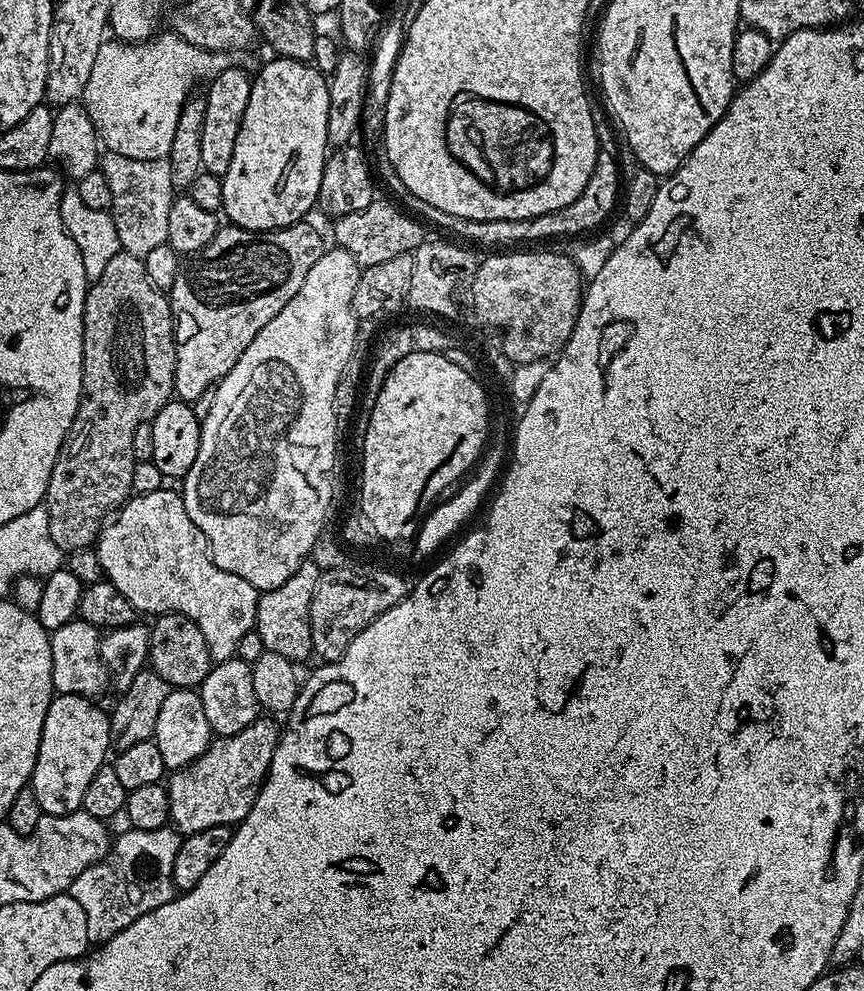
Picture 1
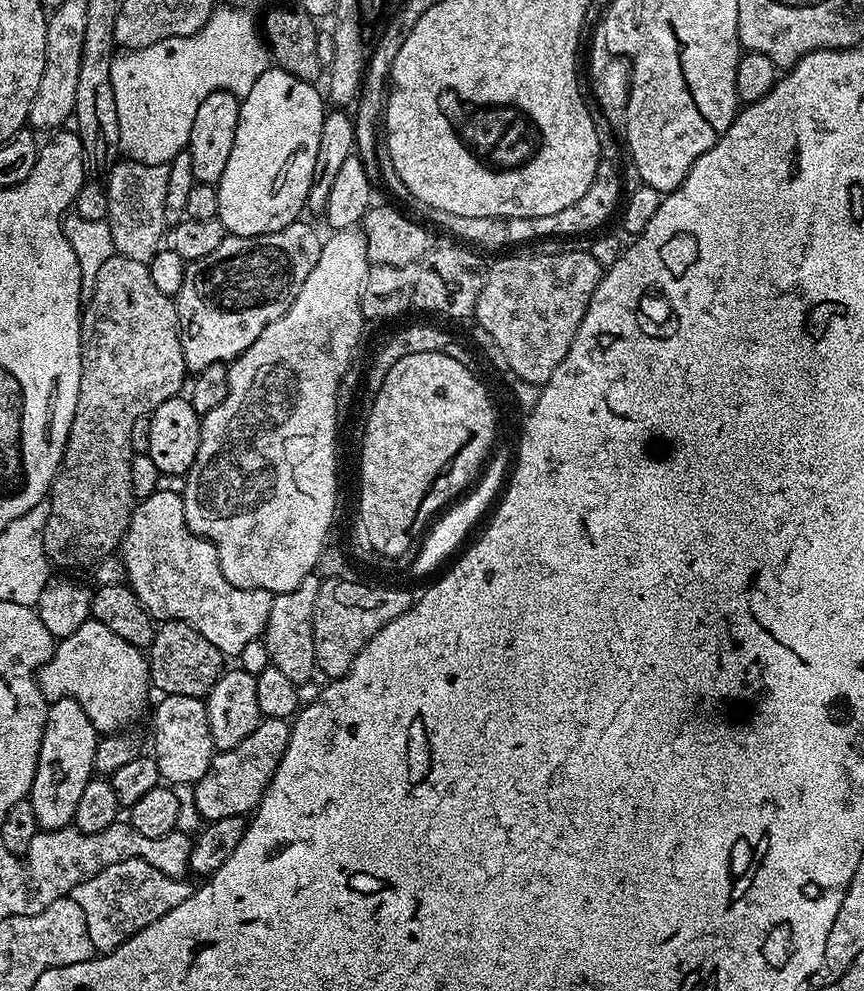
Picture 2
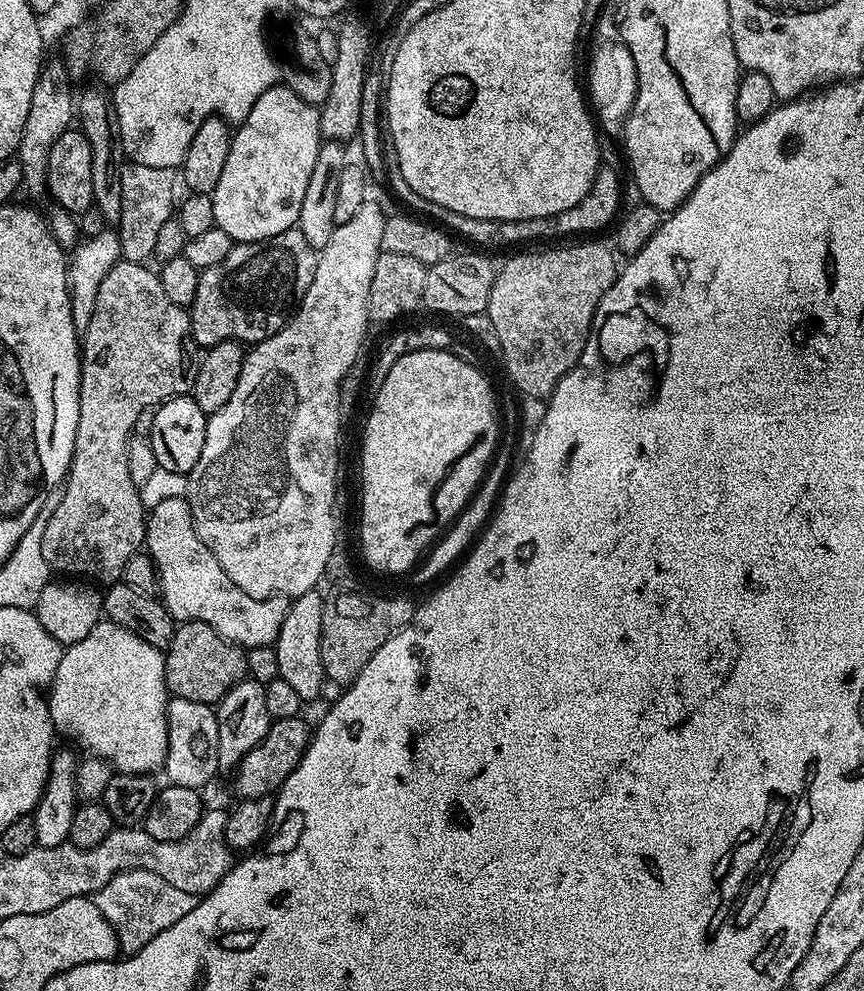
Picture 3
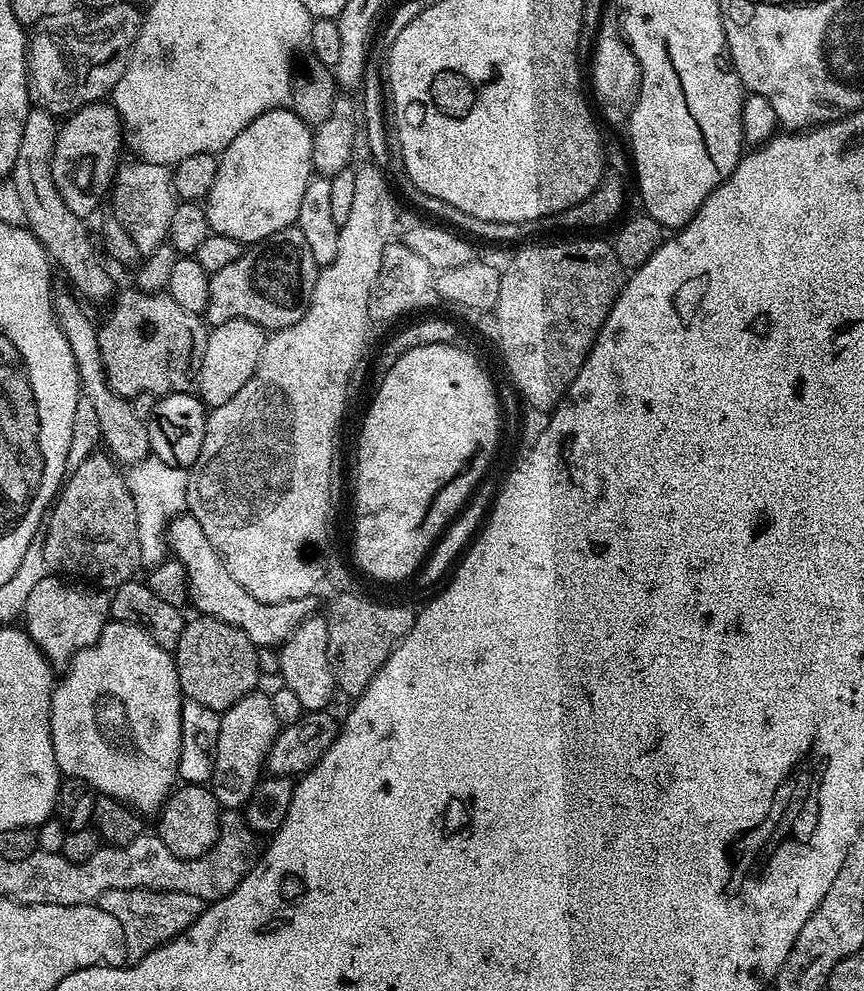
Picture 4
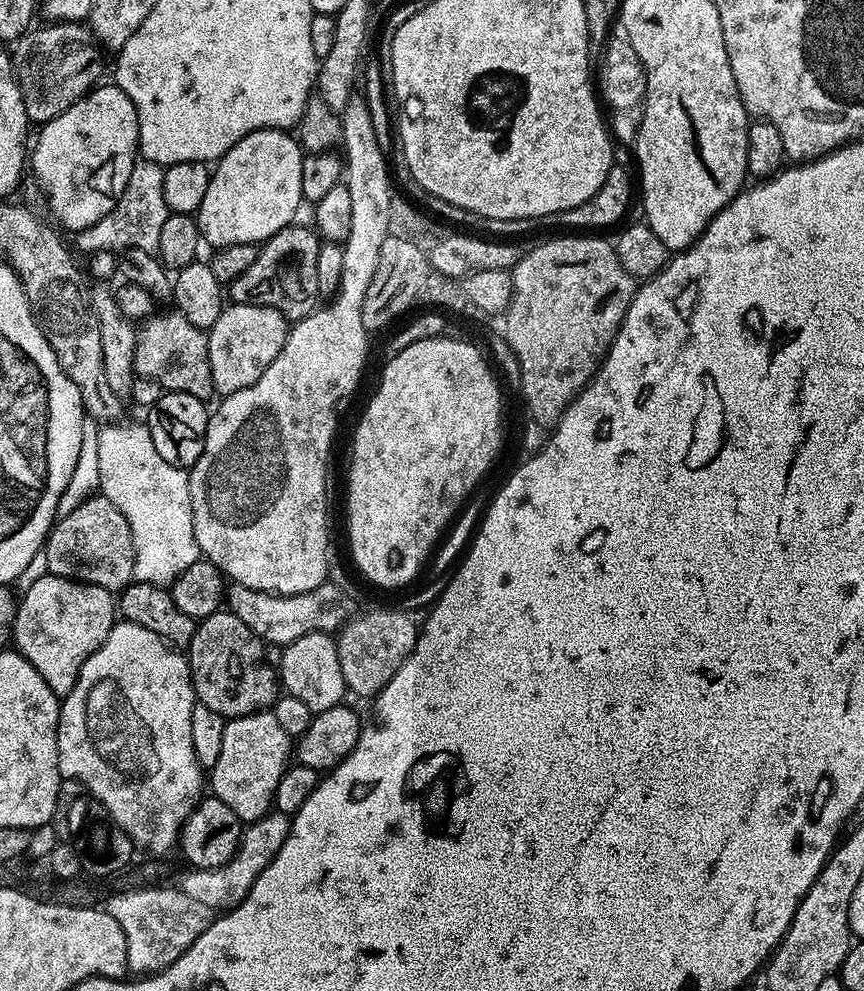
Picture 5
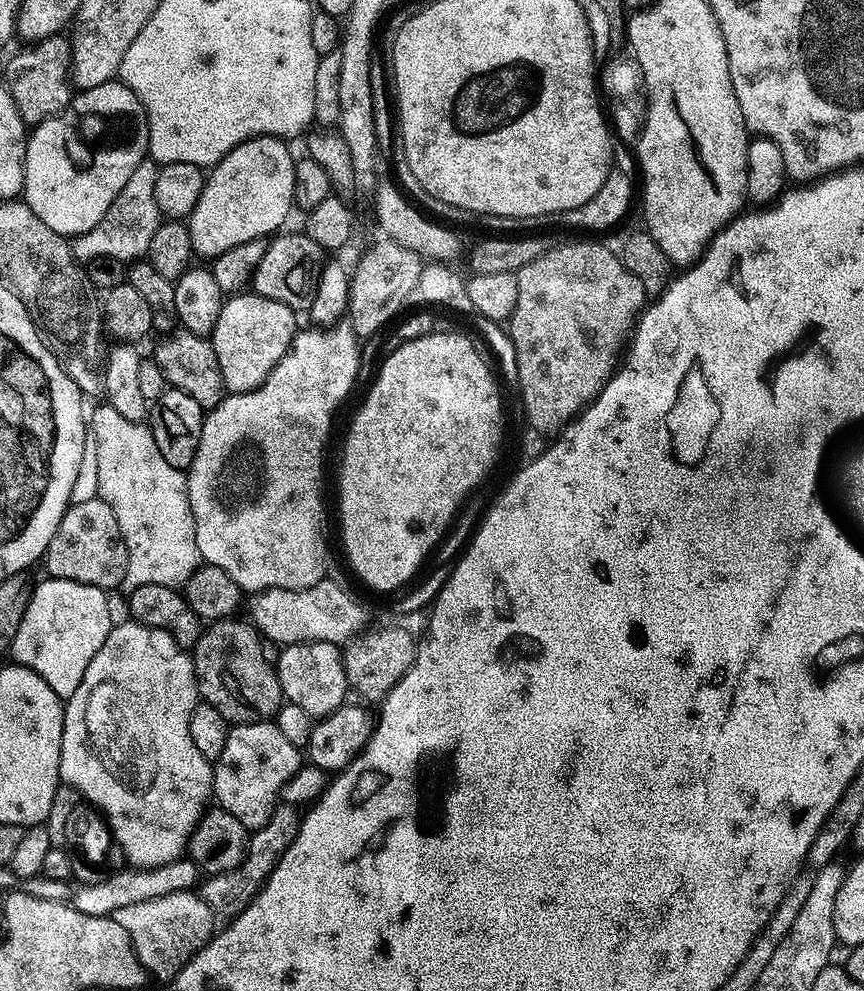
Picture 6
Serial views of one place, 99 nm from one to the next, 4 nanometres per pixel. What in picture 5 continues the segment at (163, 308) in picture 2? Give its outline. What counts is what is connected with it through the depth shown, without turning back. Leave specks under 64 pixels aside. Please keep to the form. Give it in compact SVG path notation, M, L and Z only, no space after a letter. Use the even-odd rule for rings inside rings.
M157 311L139 325L132 367L140 378L156 380L161 389L185 392L205 402L214 396L212 371L208 357L208 338L205 329L190 326L182 313ZM103 494L95 495L82 501L69 516L61 515L53 523L42 550L51 575L77 580L80 584L102 586L116 594L133 583L134 542L122 510Z

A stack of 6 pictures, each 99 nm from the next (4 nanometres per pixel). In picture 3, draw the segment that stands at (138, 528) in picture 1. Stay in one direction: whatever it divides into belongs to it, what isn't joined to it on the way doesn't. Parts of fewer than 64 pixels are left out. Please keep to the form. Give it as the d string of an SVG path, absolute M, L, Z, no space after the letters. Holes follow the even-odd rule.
M185 497L166 498L166 502L158 502L158 506L154 506L147 513L146 552L152 557L157 568L158 592L173 620L206 622L214 630L218 630L222 638L226 638L232 644L240 645L245 650L267 644L275 645L282 622L288 613L289 597L271 596L265 600L259 600L250 598L246 590L238 590L238 586L230 582L226 570L218 566L218 558L214 558L214 554L204 545L202 538L198 538L196 527L192 525L192 511Z

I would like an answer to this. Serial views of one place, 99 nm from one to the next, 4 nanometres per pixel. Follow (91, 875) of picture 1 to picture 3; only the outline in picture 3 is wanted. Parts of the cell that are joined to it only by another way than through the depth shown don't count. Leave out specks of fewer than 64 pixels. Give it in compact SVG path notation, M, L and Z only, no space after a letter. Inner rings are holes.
M130 870L119 872L106 886L102 886L94 894L98 910L110 922L116 932L118 948L121 953L131 954L142 950L150 938L162 934L169 926L174 926L190 910L194 910L197 897L186 894L186 890L178 890L166 882L166 878L158 878L158 874L150 874L150 870Z

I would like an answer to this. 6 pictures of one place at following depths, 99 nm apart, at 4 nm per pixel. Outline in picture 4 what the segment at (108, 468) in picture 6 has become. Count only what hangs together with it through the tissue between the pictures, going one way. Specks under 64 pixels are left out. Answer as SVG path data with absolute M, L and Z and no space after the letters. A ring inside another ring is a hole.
M149 455L148 459L127 469L126 479L134 498L134 510L138 514L140 563L144 566L161 564L170 552L166 539L168 523L188 507L188 472L183 468L166 466L166 462L157 456Z

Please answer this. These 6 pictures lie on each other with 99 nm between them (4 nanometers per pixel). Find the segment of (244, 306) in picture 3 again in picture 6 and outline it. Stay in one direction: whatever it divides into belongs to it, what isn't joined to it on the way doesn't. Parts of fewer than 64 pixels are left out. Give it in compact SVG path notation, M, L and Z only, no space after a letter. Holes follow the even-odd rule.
M296 232L289 236L277 235L269 243L266 254L262 254L262 262L258 262L256 272L252 275L250 288L257 296L274 298L293 310L304 310L316 293L318 278L326 263L326 252L318 246L318 242Z

